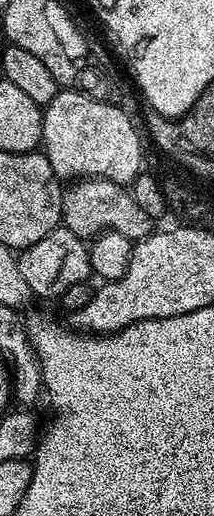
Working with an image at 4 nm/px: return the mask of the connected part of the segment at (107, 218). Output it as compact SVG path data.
M80 178L64 188L62 224L85 242L91 241L102 232L117 232L135 242L152 235L154 231L153 217L148 216L146 210L138 206L138 202L134 202L127 187L95 178Z

